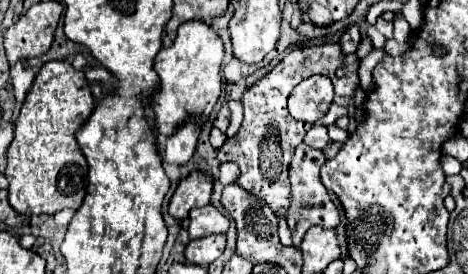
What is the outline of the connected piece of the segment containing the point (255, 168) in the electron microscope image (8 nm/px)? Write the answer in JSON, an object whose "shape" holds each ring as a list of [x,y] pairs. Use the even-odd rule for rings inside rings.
{"shape":[[[327,42],[321,46],[311,46],[311,48],[297,48],[285,54],[285,58],[259,82],[255,82],[251,88],[245,90],[241,102],[245,108],[245,118],[239,128],[239,132],[233,138],[227,138],[227,142],[217,150],[221,162],[235,162],[241,168],[241,176],[237,178],[237,184],[245,188],[249,194],[253,194],[257,200],[267,204],[271,212],[277,218],[287,216],[289,208],[289,162],[293,158],[295,148],[303,142],[305,132],[313,126],[307,122],[295,120],[289,110],[287,110],[287,96],[289,92],[305,78],[313,74],[323,74],[331,78],[335,96],[331,102],[331,108],[327,114],[317,120],[317,124],[331,126],[337,118],[345,116],[347,106],[351,102],[351,96],[355,94],[355,86],[359,84],[357,78],[357,68],[359,68],[359,58],[355,54],[343,56],[341,48],[337,42]],[[339,68],[347,68],[345,76],[337,78],[335,72]]]}

